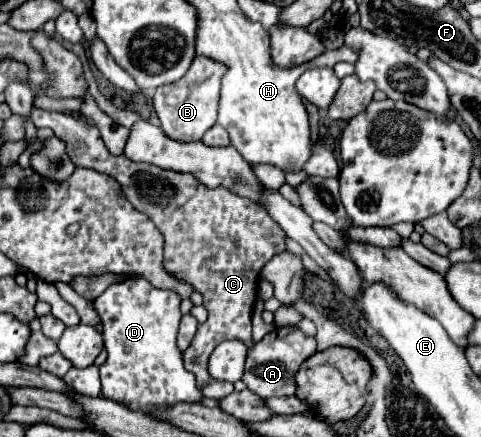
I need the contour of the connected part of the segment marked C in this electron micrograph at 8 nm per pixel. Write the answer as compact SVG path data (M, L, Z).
M32 106L30 112L30 122L36 128L52 128L56 132L58 138L62 138L68 144L68 156L72 158L72 162L76 166L82 168L92 168L98 172L104 172L108 176L112 176L114 180L120 182L128 202L142 214L150 216L156 224L156 228L162 232L164 236L164 266L166 272L170 272L172 276L176 276L178 280L190 284L196 292L200 292L204 296L204 308L208 310L208 320L204 324L198 326L198 332L192 340L192 344L188 346L188 350L184 352L184 366L196 376L198 386L202 390L204 396L208 398L224 398L230 392L234 392L232 384L222 384L214 378L210 378L210 374L206 372L206 364L208 358L212 354L212 350L224 342L224 340L242 340L248 348L254 346L252 340L252 312L254 312L254 304L258 298L258 280L260 280L260 270L264 268L264 264L274 256L286 250L284 246L284 232L282 228L278 228L278 224L274 224L274 220L270 220L270 216L266 214L266 210L256 204L254 200L246 200L234 192L230 192L228 188L206 188L206 184L202 184L196 176L184 174L184 172L170 172L170 170L162 170L154 164L146 164L146 162L134 162L130 158L122 156L112 156L108 152L108 148L104 146L98 128L88 126L88 124L80 124L78 120L64 116L62 112L52 112L52 110L42 110Z

